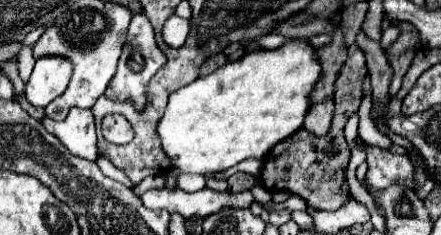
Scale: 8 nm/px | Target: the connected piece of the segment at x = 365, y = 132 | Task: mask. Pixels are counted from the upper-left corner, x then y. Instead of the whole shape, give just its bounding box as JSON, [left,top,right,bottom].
[358,78,392,150]

